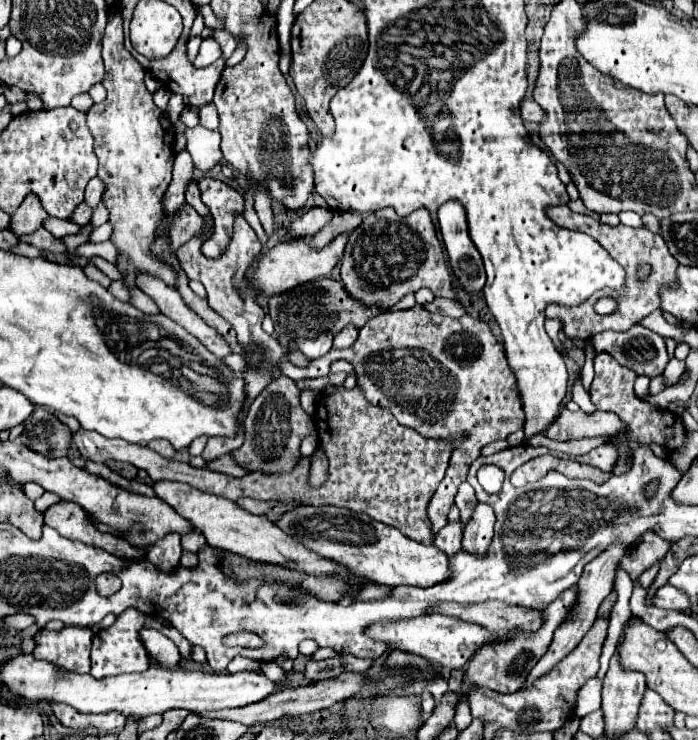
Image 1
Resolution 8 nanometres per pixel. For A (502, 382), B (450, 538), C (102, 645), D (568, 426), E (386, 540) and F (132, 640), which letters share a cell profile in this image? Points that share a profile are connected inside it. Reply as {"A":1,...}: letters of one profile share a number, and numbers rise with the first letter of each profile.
{"A":1,"B":2,"C":3,"D":4,"E":5,"F":3}

